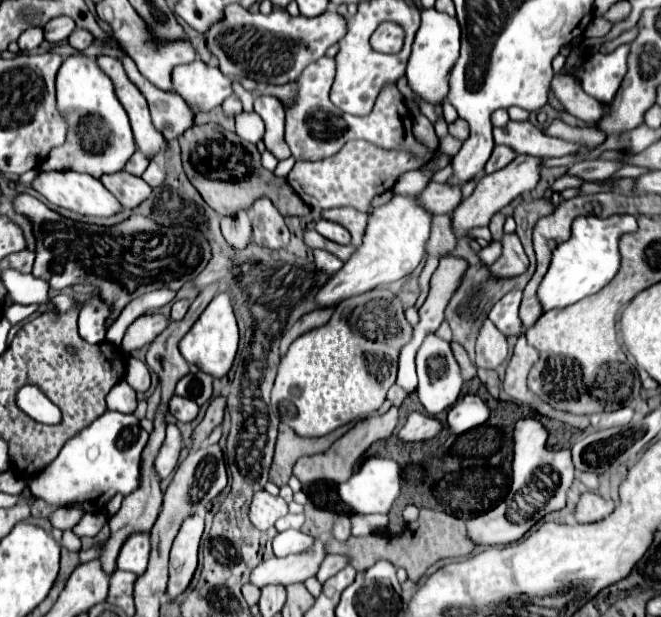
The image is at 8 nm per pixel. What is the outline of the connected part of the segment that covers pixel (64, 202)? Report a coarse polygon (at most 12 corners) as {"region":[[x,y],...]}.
{"region":[[42,171],[30,185],[80,215],[122,209],[92,175]]}

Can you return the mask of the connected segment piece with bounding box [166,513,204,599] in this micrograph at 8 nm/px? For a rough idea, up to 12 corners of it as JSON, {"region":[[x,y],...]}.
{"region":[[204,513],[182,523],[170,551],[168,599],[190,585]]}

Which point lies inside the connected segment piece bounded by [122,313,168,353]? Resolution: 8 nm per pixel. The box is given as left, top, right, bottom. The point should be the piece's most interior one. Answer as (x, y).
(141, 332)

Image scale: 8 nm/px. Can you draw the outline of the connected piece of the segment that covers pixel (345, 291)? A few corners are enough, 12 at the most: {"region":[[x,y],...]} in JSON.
{"region":[[394,195],[316,293],[320,309],[410,275],[432,215]]}

